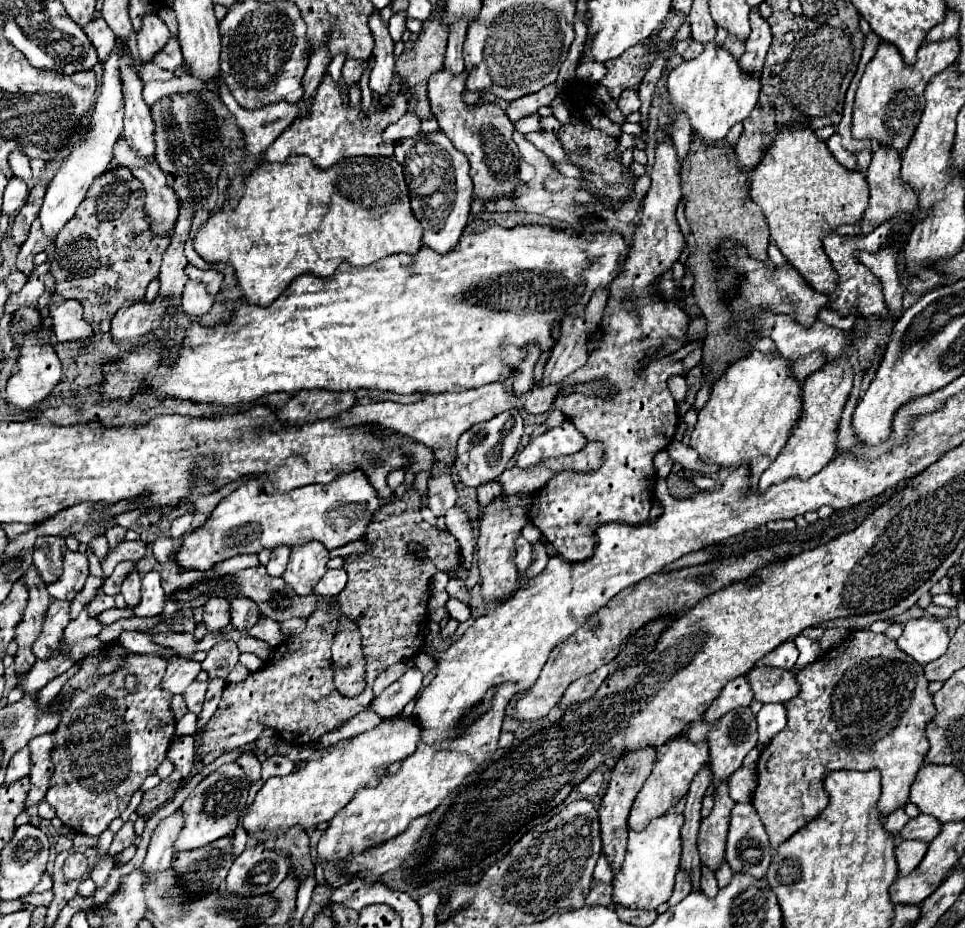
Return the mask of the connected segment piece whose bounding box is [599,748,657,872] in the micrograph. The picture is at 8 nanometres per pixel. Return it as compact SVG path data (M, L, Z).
M643 748L635 750L631 754L625 754L621 760L617 760L613 772L611 772L611 782L607 788L607 794L599 806L599 822L601 822L601 838L603 838L603 852L607 854L611 866L615 872L619 872L619 866L623 864L625 858L625 848L627 848L627 818L629 810L633 806L635 796L643 788L647 776L651 774L651 768L655 764L657 750L655 748Z

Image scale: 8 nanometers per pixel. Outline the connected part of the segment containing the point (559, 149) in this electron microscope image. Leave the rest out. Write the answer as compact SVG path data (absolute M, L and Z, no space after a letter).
M529 132L525 134L525 138L535 144L543 154L547 154L553 162L569 162L563 154L563 146L559 144L557 136L551 132Z

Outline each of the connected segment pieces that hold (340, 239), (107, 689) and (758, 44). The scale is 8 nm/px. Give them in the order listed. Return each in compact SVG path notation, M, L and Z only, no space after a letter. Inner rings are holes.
M289 156L287 162L279 164L279 162L263 162L259 164L245 180L245 190L243 196L239 198L237 206L231 208L229 202L223 204L221 210L217 210L215 214L209 216L209 220L205 220L193 240L195 252L205 258L207 262L215 262L215 264L231 264L237 272L237 280L239 286L243 290L243 300L247 300L249 304L259 304L259 306L269 306L275 298L279 298L279 294L291 284L291 280L295 280L299 274L315 274L315 276L331 276L335 272L335 268L341 262L349 262L351 266L369 266L373 262L377 262L379 258L391 256L391 254L417 254L421 248L421 236L423 236L423 228L419 224L419 220L413 216L411 212L411 204L409 204L409 192L405 186L405 178L403 178L403 168L395 158L369 158L369 156L359 156L359 158L345 158L343 162L337 162L335 166L327 168L327 170L319 170L319 166L315 166L309 158L305 156Z
M129 654L127 666L113 672L111 676L97 676L97 664L101 656L87 656L81 664L83 668L63 686L63 692L73 698L69 708L63 712L59 728L53 732L57 746L51 754L55 762L55 774L51 776L51 788L45 800L57 810L57 818L73 828L79 834L99 836L109 824L119 818L133 792L143 784L143 780L157 772L159 764L165 760L169 744L175 734L175 718L171 714L171 694L161 688L161 678L165 674L167 662L159 656L143 656L143 654ZM133 674L137 678L137 690L127 692L125 676Z
M757 8L751 10L751 34L745 40L745 54L739 60L739 66L745 72L761 72L767 50L771 46L771 30L765 18L757 14Z

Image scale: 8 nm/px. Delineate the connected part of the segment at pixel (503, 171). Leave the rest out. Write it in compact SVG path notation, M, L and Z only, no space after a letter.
M447 68L435 72L429 80L429 102L431 110L439 120L441 130L453 142L453 146L463 152L471 162L471 178L475 184L475 198L513 198L519 186L519 150L511 138L515 126L507 114L493 102L481 102L467 106L463 102L463 84L467 82L467 72L455 76Z

